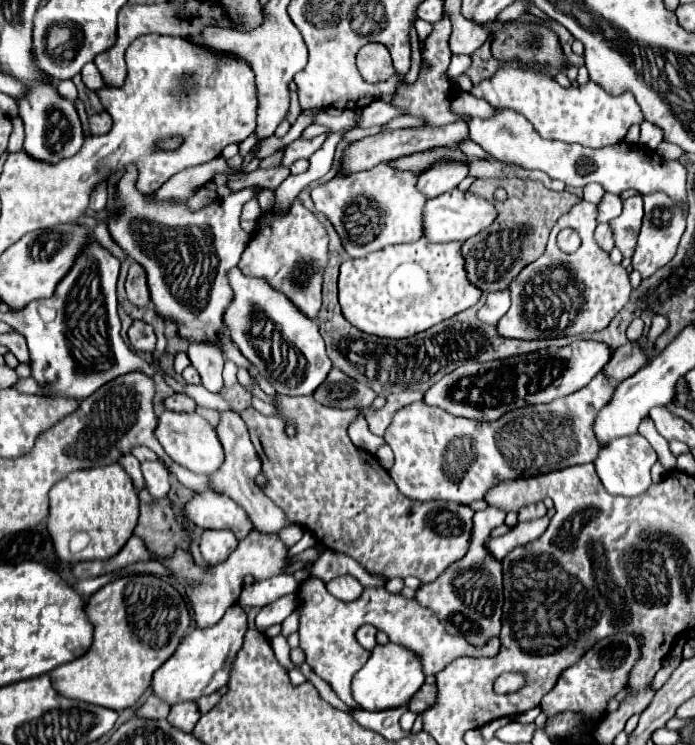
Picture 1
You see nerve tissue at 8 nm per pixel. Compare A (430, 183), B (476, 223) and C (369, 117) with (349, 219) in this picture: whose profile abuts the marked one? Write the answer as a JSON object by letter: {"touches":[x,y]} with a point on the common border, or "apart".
{"A":{"touches":[419,189]},"B":{"touches":[421,218]},"C":"apart"}

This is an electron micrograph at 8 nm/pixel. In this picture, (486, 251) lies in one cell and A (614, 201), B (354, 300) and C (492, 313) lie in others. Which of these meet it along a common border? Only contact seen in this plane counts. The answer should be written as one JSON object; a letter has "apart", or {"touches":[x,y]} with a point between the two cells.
{"A":"apart","B":{"touches":[465,270]},"C":{"touches":[497,291]}}

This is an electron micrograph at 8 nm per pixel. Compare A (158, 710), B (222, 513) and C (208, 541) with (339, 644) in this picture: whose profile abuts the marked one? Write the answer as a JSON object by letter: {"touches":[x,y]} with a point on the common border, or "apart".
{"A":"apart","B":"apart","C":"apart"}

